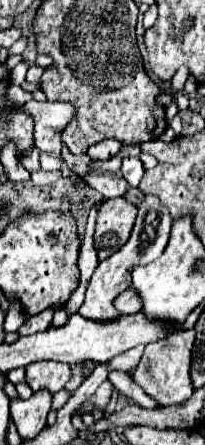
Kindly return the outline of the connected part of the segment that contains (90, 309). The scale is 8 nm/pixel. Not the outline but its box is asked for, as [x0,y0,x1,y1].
[78,196,172,320]

